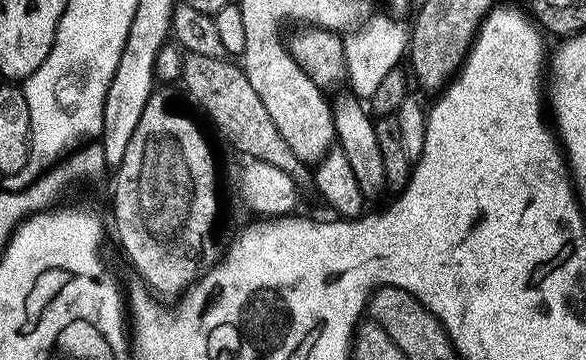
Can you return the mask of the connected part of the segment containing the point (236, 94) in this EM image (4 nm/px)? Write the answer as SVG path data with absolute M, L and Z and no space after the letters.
M191 55L183 60L182 84L194 102L212 118L220 135L236 151L241 151L248 159L266 161L266 165L274 165L274 169L282 169L298 185L311 184L314 179L309 164L303 163L286 145L282 133L278 133L278 125L270 121L270 113L266 113L266 105L262 105L258 93L250 81L246 81L243 66L234 64L227 58L215 59L202 55Z

